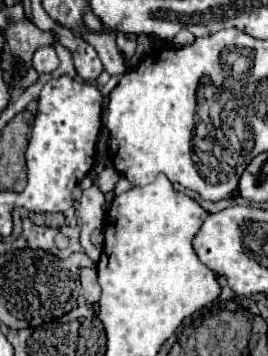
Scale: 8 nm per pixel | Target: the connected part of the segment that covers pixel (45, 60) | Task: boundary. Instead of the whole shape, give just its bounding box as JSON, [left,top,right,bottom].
[35,46,59,72]

